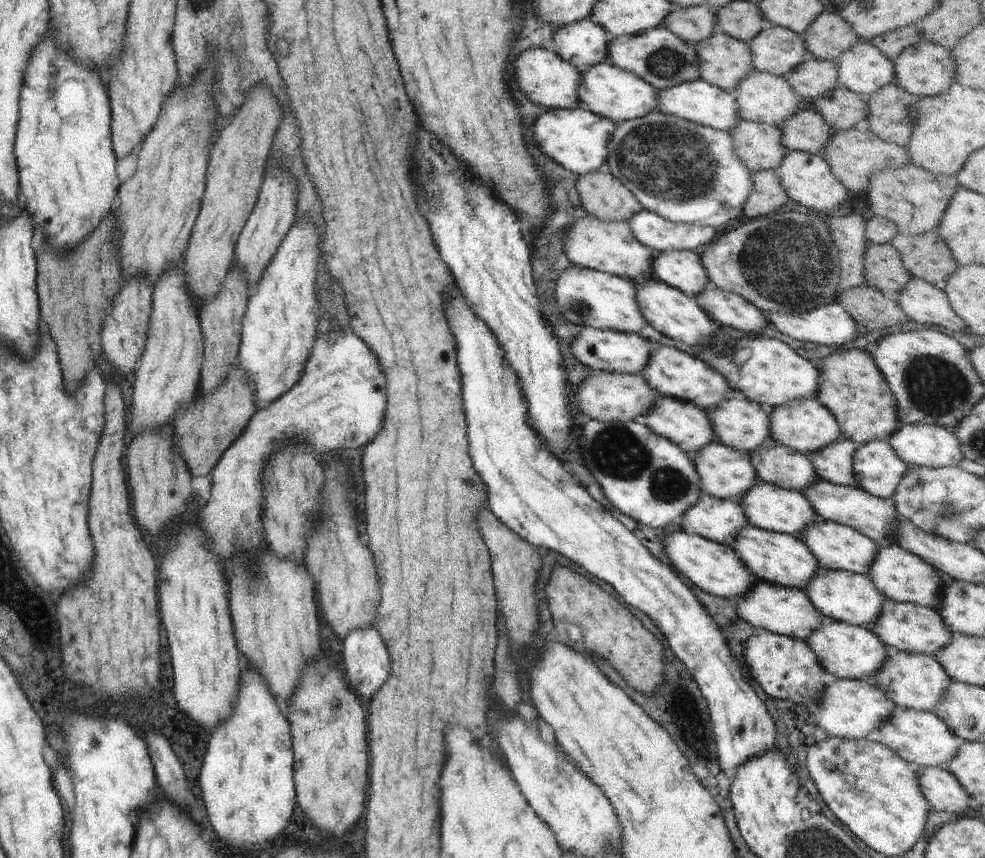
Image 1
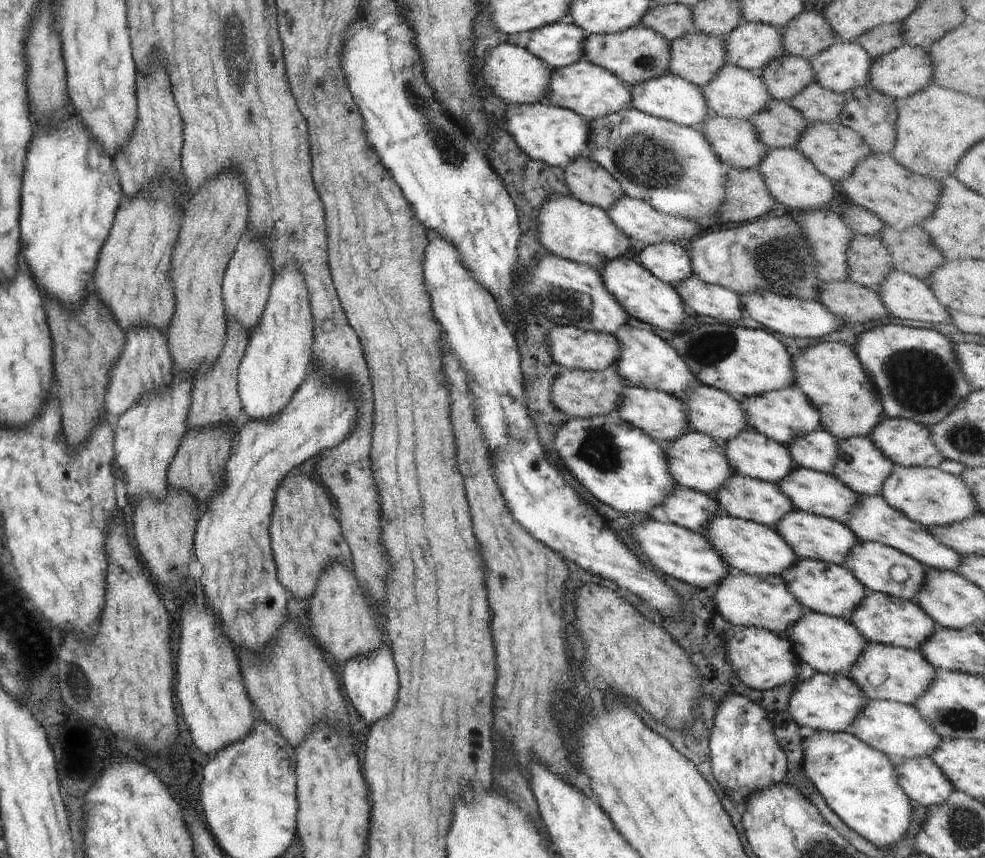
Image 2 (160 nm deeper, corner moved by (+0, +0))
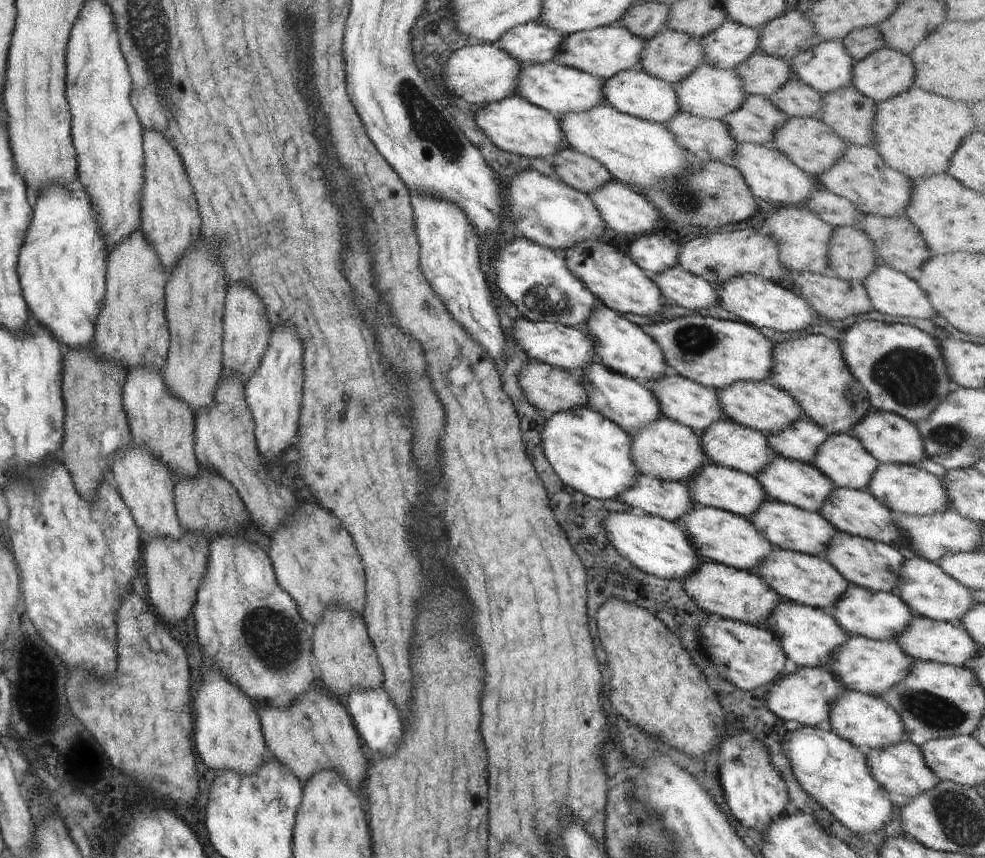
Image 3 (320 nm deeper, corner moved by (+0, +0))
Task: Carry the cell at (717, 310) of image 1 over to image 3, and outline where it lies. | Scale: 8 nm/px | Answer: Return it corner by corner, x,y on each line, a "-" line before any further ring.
678,264
655,275
652,280
665,302
677,304
686,310
704,310
718,304
714,286

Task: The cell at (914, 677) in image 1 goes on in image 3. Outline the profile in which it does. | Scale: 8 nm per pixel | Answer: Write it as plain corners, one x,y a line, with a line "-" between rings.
848,635
843,646
833,652
827,668
839,678
846,690
880,697
899,683
913,662
914,660
896,644
895,640
879,641
860,635

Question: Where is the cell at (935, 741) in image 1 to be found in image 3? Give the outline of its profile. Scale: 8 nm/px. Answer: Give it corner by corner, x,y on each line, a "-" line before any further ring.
855,690
841,692
837,702
830,707
829,722
826,726
844,740
850,741
850,744
853,744
861,753
908,739
900,715
891,709
882,697

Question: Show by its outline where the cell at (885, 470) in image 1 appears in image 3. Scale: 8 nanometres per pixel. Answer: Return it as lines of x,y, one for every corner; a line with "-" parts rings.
851,432
828,436
812,462
834,486
854,490
867,490
878,463

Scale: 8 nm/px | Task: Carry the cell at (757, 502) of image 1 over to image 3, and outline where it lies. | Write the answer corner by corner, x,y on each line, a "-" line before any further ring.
706,461
697,475
688,479
684,484
689,488
691,499
695,505
717,508
744,518
753,515
766,500
762,485
759,484
755,476
710,461

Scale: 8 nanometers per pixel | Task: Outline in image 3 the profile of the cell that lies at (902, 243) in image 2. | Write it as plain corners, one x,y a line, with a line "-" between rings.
863,213
857,218
855,226
869,236
879,262
892,267
898,272
903,272
911,279
916,280
918,278
921,266
930,258
930,254
928,254
928,248
926,248
926,242
924,242
921,232
907,216
885,217

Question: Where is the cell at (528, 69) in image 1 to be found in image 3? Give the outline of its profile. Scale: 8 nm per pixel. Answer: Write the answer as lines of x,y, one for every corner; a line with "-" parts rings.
474,42
455,50
443,68
445,88
476,108
502,100
506,95
514,95
522,65
494,43

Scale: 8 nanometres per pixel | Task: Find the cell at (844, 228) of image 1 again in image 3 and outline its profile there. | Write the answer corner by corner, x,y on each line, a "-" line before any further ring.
806,206
778,207
768,214
761,227
777,244
779,259
788,273
791,271
808,274
829,273
829,240
834,227
820,220

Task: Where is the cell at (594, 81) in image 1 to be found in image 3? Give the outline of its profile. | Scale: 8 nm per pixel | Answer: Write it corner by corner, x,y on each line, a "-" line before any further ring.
552,60
545,63
522,65
521,71
518,73
515,94
533,105
561,117
572,111
581,113
600,103
603,104
602,87
603,82
597,78

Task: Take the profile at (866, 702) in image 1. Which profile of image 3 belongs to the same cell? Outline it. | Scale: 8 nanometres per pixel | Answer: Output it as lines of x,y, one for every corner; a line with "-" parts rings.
797,667
794,672
786,675
780,674
777,680
770,684
765,705
783,721
794,720
804,726
824,727
829,722
830,707
837,702
842,691
846,691
846,688
828,668

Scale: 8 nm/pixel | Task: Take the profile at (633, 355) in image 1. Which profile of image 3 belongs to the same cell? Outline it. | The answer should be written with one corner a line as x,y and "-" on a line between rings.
523,318
514,321
513,334
518,346
525,351
530,360
548,363
550,366
573,372
581,372
593,362
595,355
593,340
582,329

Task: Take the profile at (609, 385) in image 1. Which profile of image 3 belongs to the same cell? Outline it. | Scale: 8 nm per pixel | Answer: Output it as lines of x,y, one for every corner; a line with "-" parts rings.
530,361
522,367
516,379
524,393
525,400
541,411
546,419
557,412
569,411
587,404
587,392
583,387
581,372
567,371
540,361

